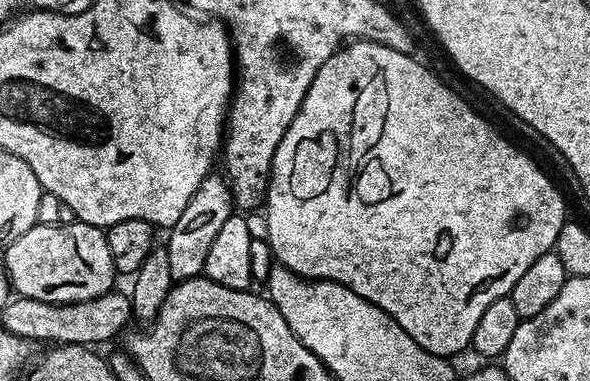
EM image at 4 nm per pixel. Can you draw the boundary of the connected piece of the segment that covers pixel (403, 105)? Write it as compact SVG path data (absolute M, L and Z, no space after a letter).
M354 39L342 45L327 63L323 63L323 67L319 67L291 127L287 127L273 156L273 174L269 177L269 192L265 194L263 206L265 237L276 264L287 267L300 277L334 281L355 291L355 295L375 303L375 307L391 315L391 319L395 319L395 323L399 323L399 327L403 327L423 351L453 359L456 353L472 346L475 327L479 325L479 319L483 319L483 311L487 311L495 299L509 296L515 283L519 283L519 275L523 275L539 255L556 246L567 214L565 201L553 186L554 178L544 168L541 170L523 150L516 149L503 134L496 133L455 90L448 89L415 58L374 41Z

